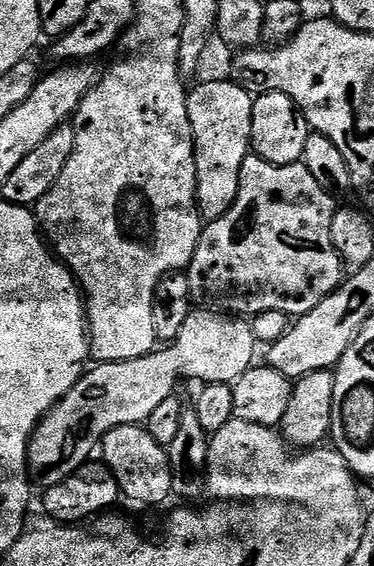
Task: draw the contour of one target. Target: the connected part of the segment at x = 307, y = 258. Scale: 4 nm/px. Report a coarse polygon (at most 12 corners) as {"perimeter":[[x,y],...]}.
{"perimeter":[[242,162],[193,301],[299,318],[346,272],[303,162]]}

